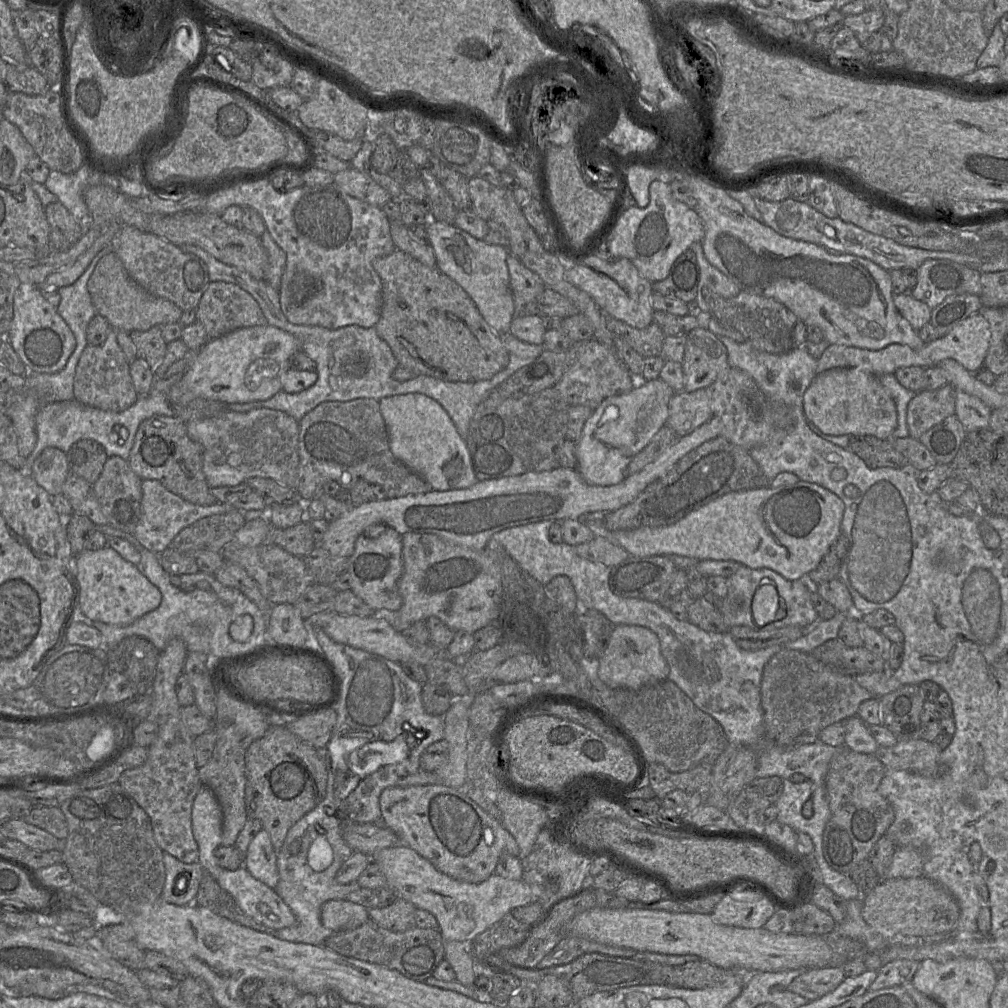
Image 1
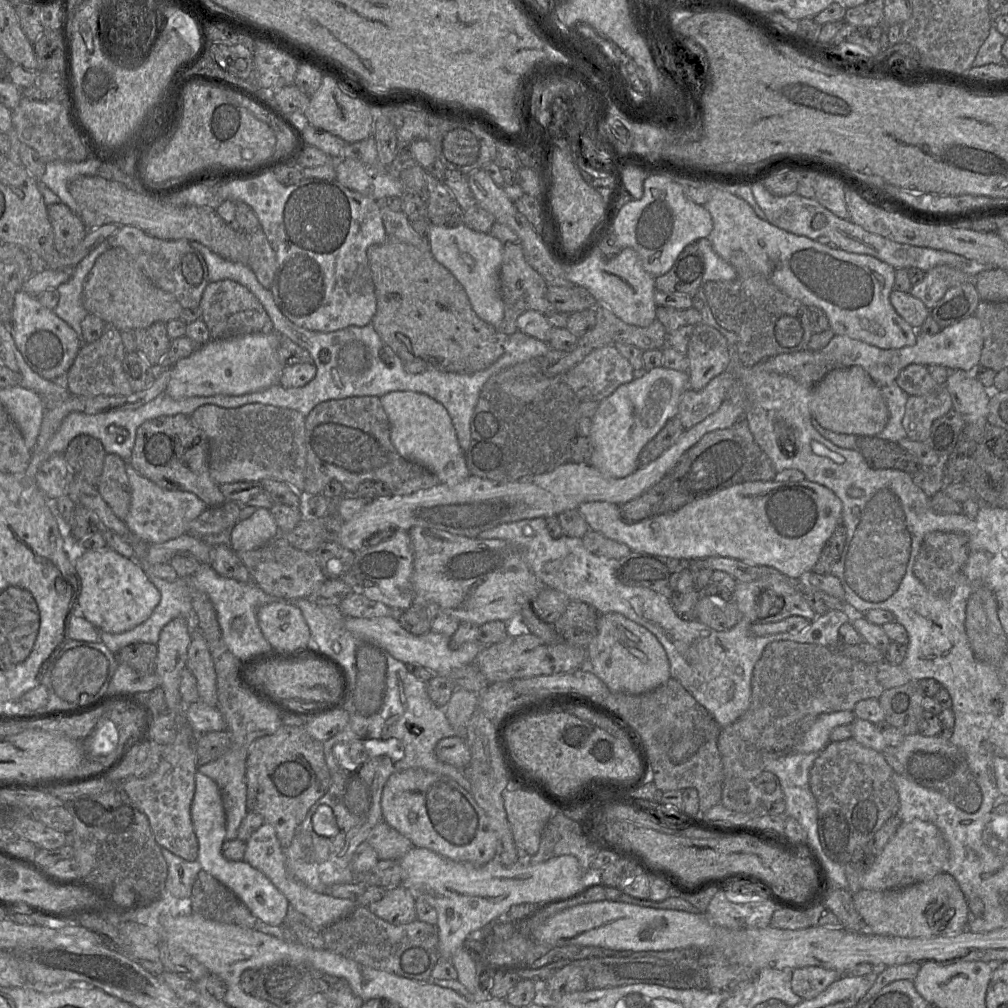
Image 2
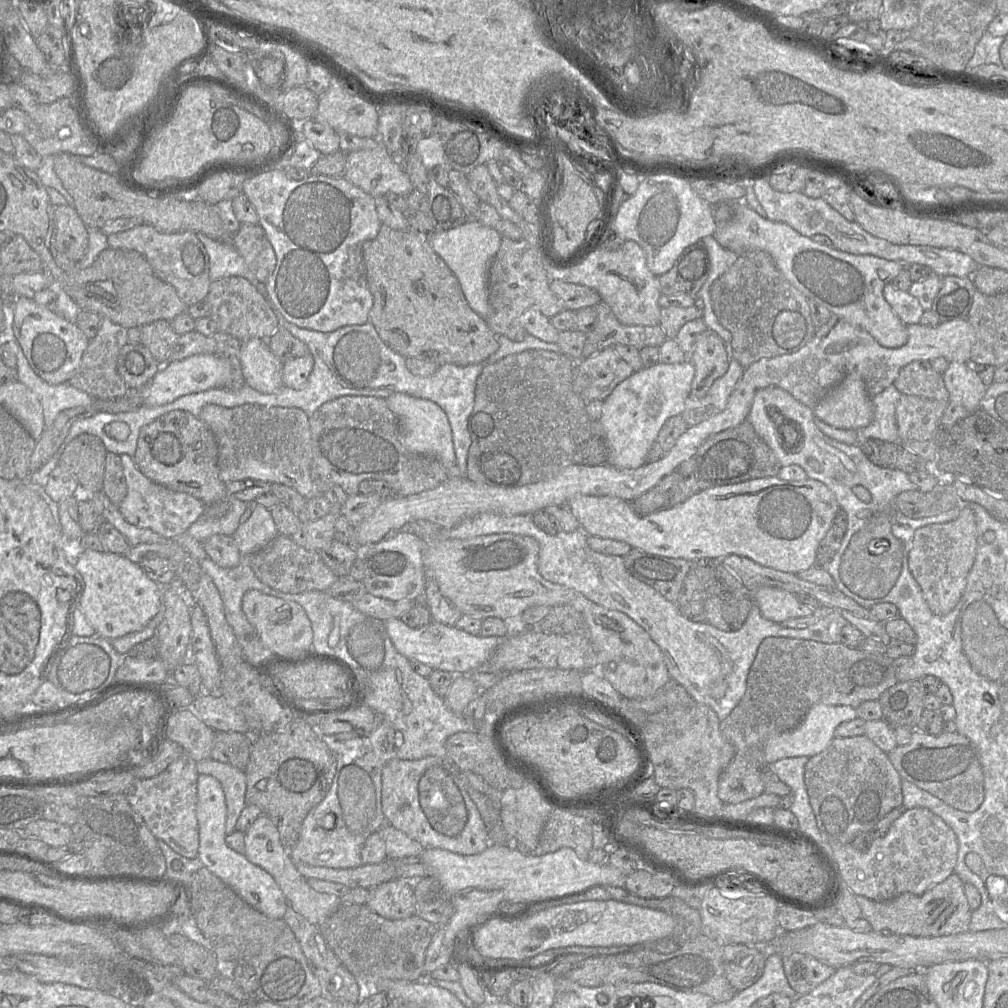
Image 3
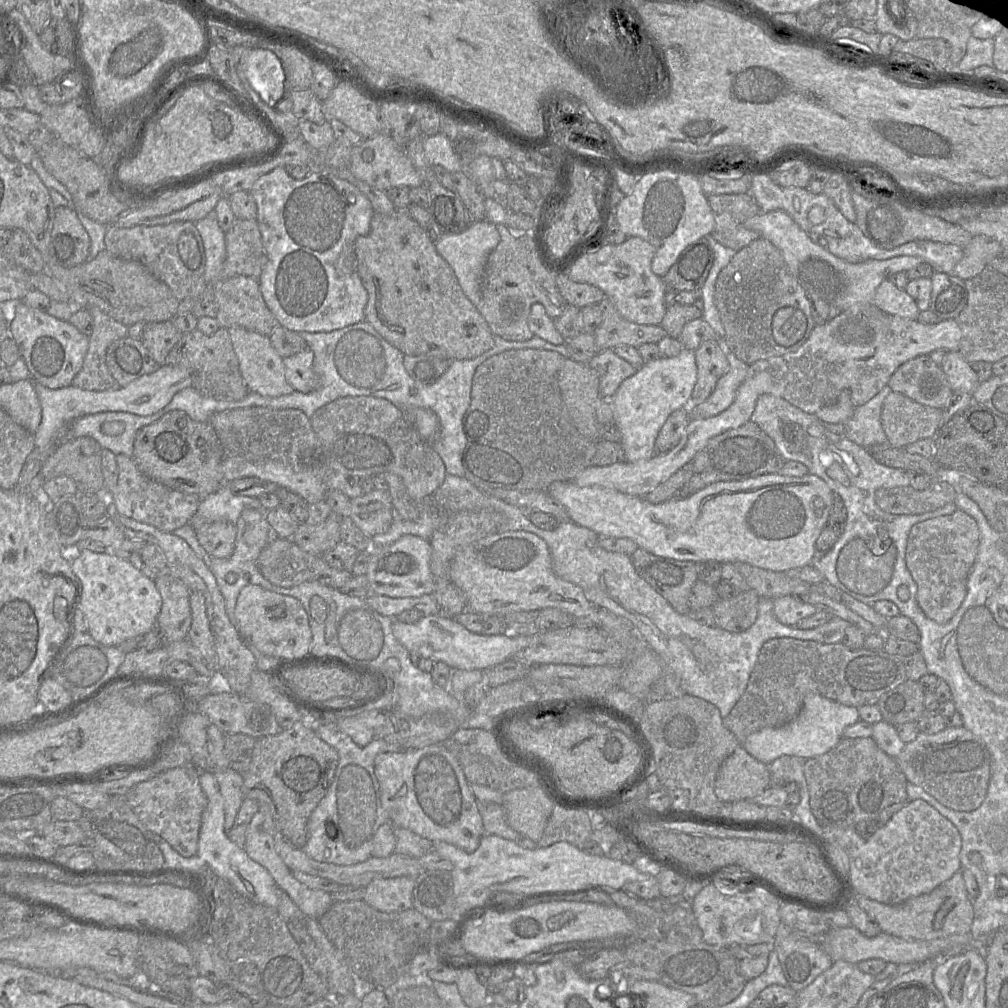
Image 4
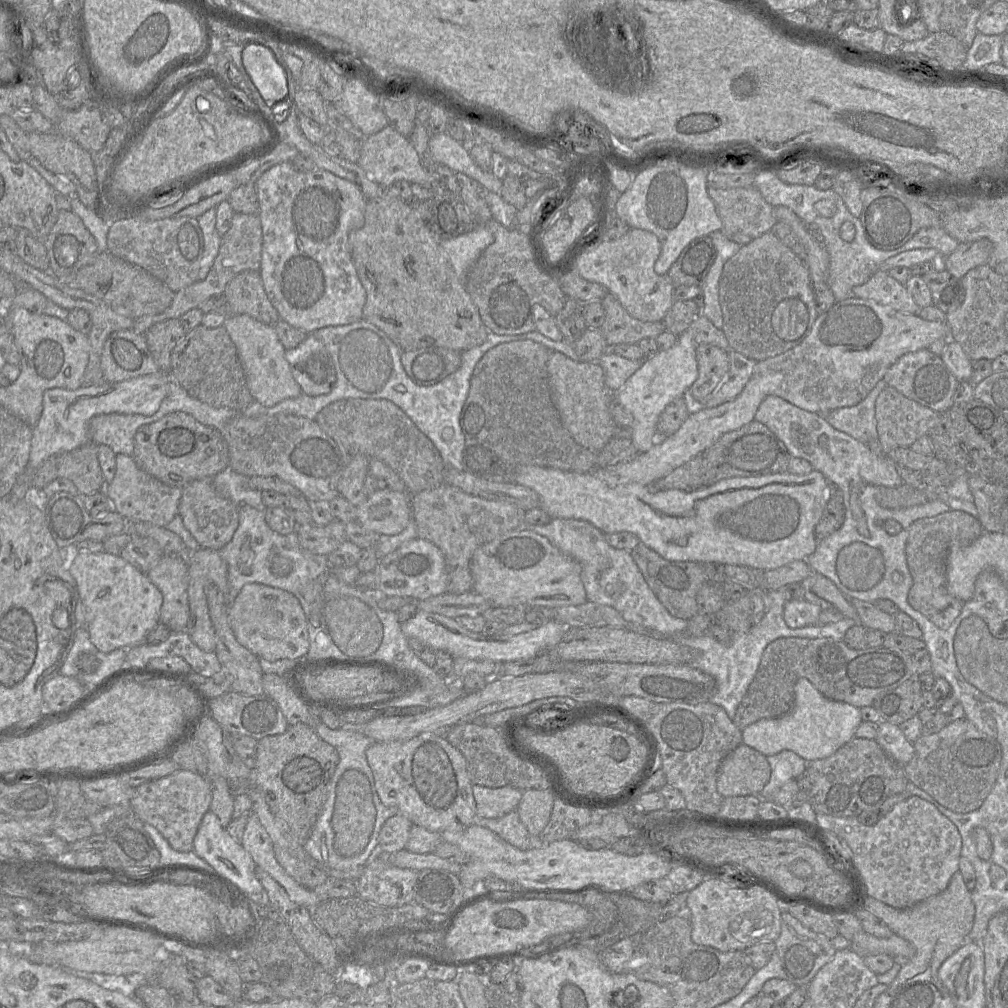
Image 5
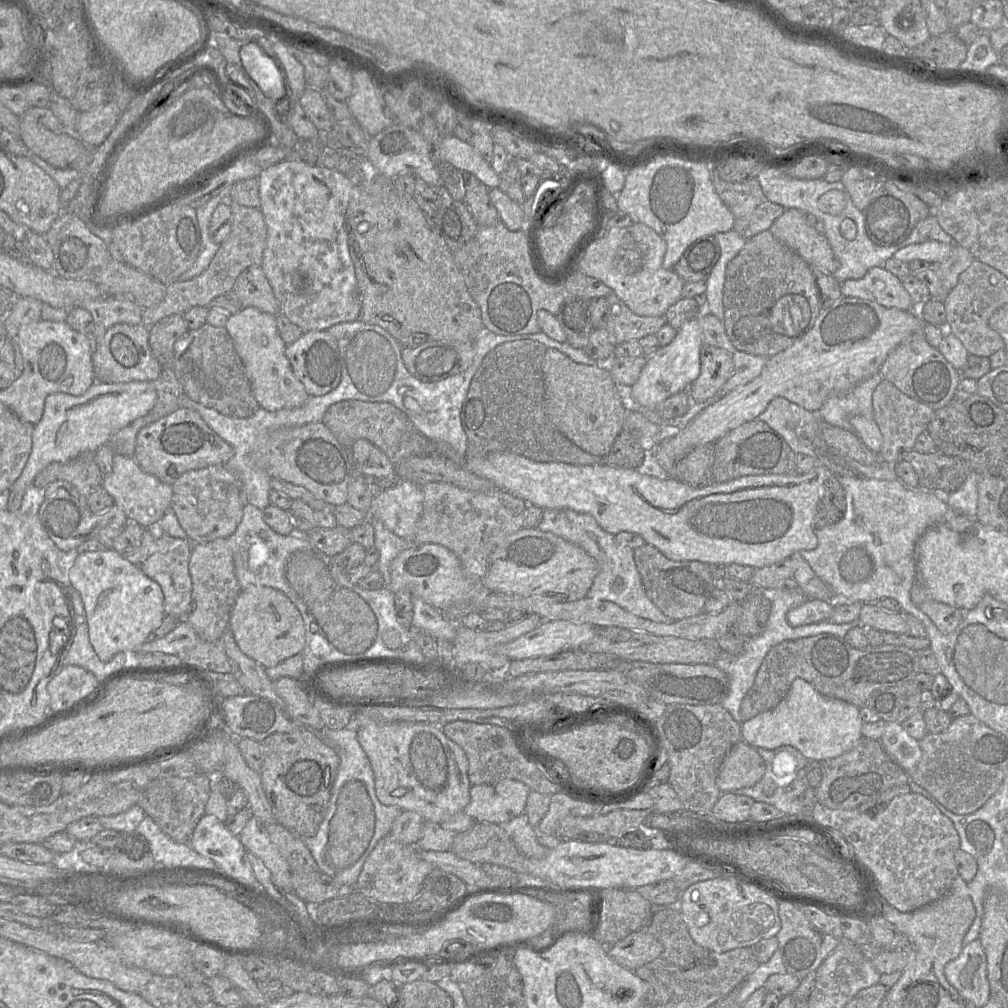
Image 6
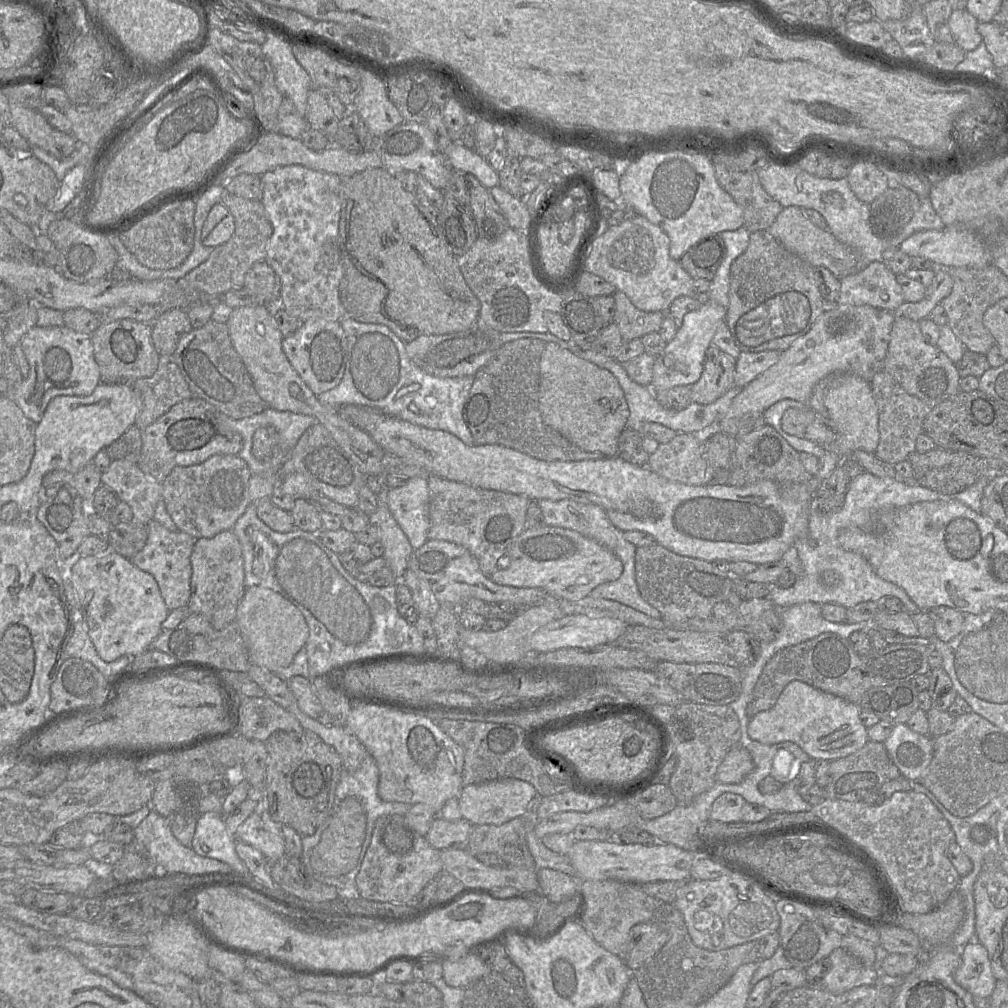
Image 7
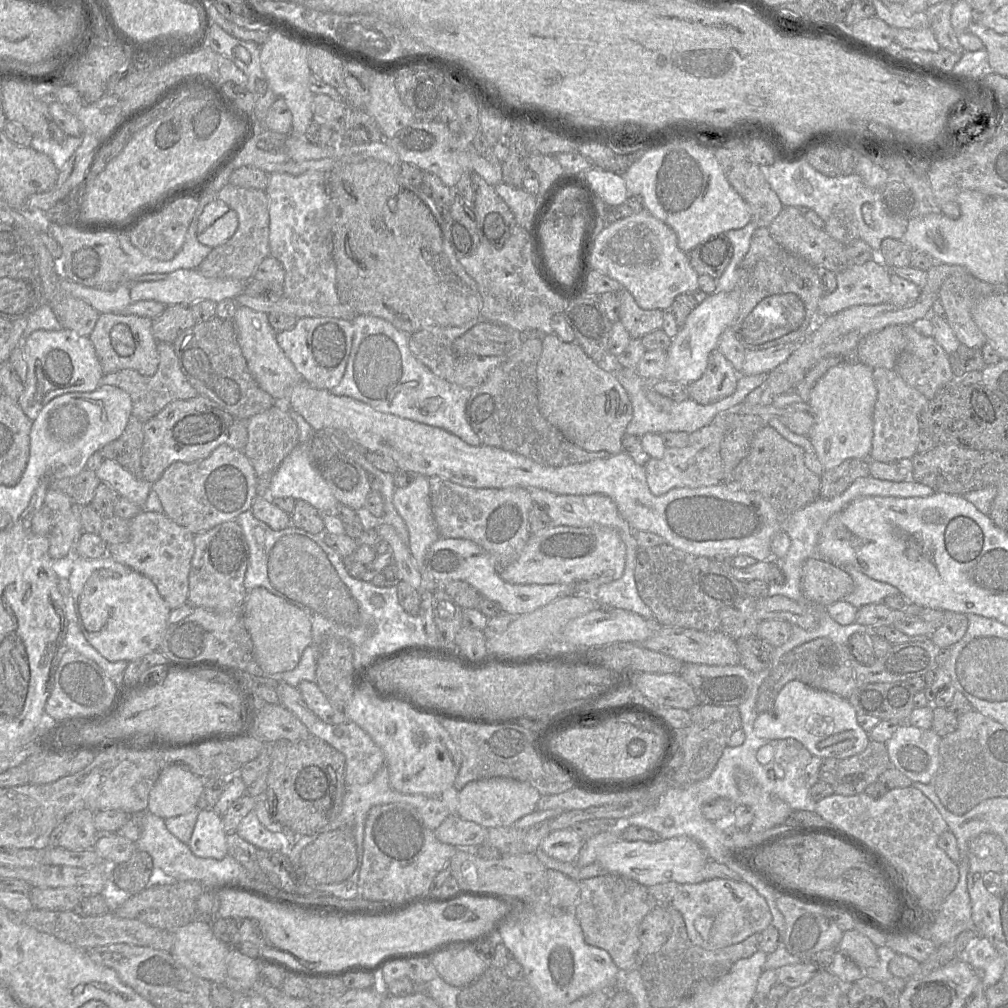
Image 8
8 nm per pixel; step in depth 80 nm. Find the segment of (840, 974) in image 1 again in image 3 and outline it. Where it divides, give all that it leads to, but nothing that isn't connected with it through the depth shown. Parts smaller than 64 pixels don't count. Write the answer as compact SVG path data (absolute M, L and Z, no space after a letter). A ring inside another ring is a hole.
M801 953L783 956L782 960L788 983L799 996L811 992L836 970L812 956Z

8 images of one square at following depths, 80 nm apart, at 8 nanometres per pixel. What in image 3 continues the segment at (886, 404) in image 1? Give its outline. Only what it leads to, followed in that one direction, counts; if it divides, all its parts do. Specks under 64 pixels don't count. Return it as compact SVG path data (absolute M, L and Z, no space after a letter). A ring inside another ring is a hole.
M857 373L848 374L816 404L813 413L832 427L850 430L868 426L874 416L871 397Z

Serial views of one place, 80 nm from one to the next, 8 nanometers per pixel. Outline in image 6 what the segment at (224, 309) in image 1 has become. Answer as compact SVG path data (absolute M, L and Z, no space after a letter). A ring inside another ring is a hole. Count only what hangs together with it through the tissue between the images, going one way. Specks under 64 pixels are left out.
M250 266L237 277L232 291L242 307L255 307L276 316L279 303L261 266Z

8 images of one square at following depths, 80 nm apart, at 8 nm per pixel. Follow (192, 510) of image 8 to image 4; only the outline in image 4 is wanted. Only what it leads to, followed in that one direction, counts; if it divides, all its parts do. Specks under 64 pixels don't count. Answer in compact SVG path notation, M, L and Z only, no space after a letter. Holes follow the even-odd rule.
M215 521L201 528L194 528L200 545L208 557L228 558L234 551L236 524Z

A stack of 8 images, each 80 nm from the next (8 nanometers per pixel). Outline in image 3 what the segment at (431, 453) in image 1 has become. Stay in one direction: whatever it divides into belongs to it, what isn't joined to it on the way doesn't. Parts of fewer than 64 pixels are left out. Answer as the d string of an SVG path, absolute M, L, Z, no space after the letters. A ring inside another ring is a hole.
M404 393L392 394L386 399L386 403L399 421L402 443L408 451L437 459L447 472L456 465L451 426L439 405Z

